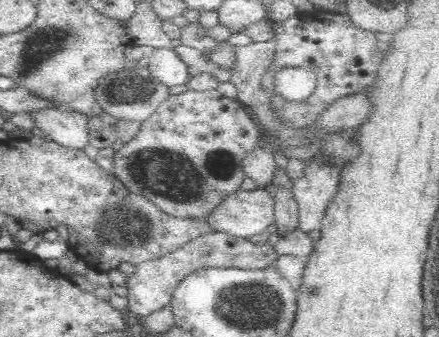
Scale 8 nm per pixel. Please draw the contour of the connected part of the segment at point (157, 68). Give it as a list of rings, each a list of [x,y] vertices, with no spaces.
[[[172,47],[154,49],[148,67],[154,78],[169,87],[187,84],[191,77],[185,60]]]

